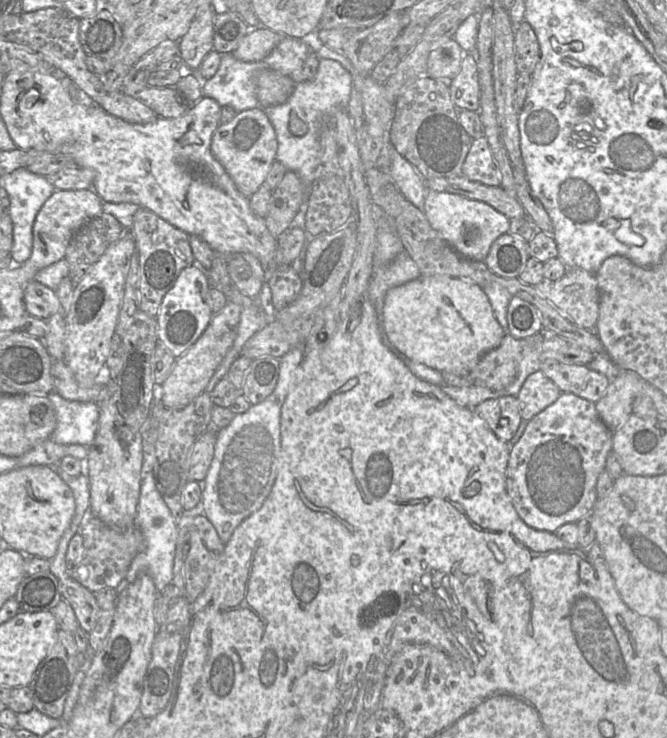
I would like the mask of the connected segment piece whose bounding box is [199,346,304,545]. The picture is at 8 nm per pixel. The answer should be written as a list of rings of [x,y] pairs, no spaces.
[[[303,346],[279,358],[280,373],[272,394],[246,412],[236,414],[228,426],[217,431],[214,456],[204,481],[200,482],[199,511],[209,519],[224,545],[234,530],[263,505],[272,489],[281,459],[281,409],[303,358]]]

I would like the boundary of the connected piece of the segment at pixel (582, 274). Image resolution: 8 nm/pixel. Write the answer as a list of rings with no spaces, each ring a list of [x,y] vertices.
[[[568,268],[560,279],[543,279],[534,288],[576,326],[595,329],[600,304],[595,273],[581,268]]]

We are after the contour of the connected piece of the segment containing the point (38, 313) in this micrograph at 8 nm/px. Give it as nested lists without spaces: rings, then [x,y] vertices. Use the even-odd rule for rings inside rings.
[[[35,279],[24,290],[24,302],[27,314],[44,320],[48,320],[60,309],[55,290]]]

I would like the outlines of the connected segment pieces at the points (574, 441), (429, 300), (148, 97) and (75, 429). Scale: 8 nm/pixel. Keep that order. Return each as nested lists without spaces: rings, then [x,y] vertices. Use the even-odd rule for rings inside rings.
[[[563,393],[556,402],[545,408],[528,421],[527,426],[519,441],[510,450],[510,455],[505,472],[505,485],[508,496],[522,521],[535,530],[554,533],[566,523],[577,523],[583,517],[589,515],[598,500],[596,484],[599,475],[605,470],[608,454],[612,451],[613,433],[603,423],[596,410],[595,403],[580,398],[571,393]]]
[[[421,275],[416,280],[407,282],[397,287],[393,287],[385,295],[383,307],[381,311],[381,328],[382,338],[390,343],[401,354],[410,359],[411,361],[418,362],[434,368],[440,372],[453,373],[458,376],[467,375],[478,363],[480,358],[495,349],[506,335],[496,320],[489,299],[484,293],[483,289],[473,282],[468,282],[459,278],[449,276],[423,276]]]
[[[147,86],[134,97],[151,108],[159,117],[165,119],[180,117],[191,106],[184,101],[174,87]]]
[[[56,391],[49,393],[57,424],[50,439],[58,444],[91,446],[95,440],[100,417],[100,408],[95,402],[70,401]]]

